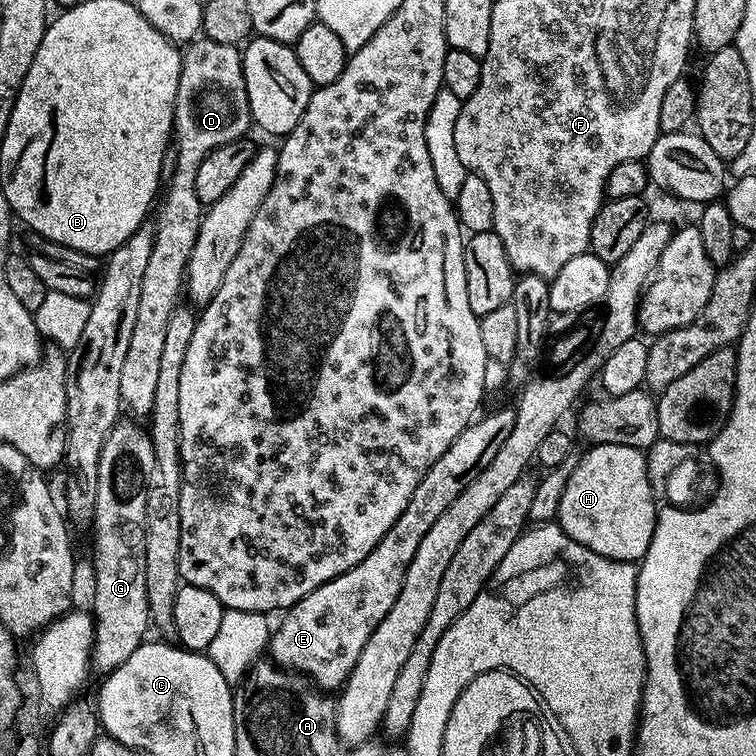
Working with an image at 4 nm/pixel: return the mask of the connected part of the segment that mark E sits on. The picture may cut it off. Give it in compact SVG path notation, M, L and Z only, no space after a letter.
M511 407L483 416L469 424L465 432L458 434L458 438L454 438L446 454L442 454L442 458L438 458L438 462L434 462L434 466L426 470L426 478L418 482L418 490L414 490L406 510L402 510L394 526L386 530L378 546L374 546L374 550L370 550L370 554L366 554L366 558L362 558L358 566L318 586L318 590L306 594L306 598L302 598L283 613L284 621L277 628L275 625L268 641L267 651L273 664L306 674L308 679L321 690L343 688L344 683L348 681L348 676L354 670L354 662L358 662L358 654L362 654L362 646L370 642L370 634L374 634L378 622L382 622L382 618L390 614L390 606L394 606L394 598L398 598L398 590L402 590L402 582L406 578L406 566L410 566L410 558L414 558L414 550L418 550L418 542L426 538L426 530L430 530L430 526L438 522L442 510L446 510L446 506L450 506L450 502L454 502L454 498L458 498L458 494L462 494L462 490L466 490L466 486L470 486L470 482L474 482L474 478L478 478L478 474L482 474L482 470L490 466L494 454L498 454L498 449L502 446L502 442L506 442L510 430L514 430L516 414Z

